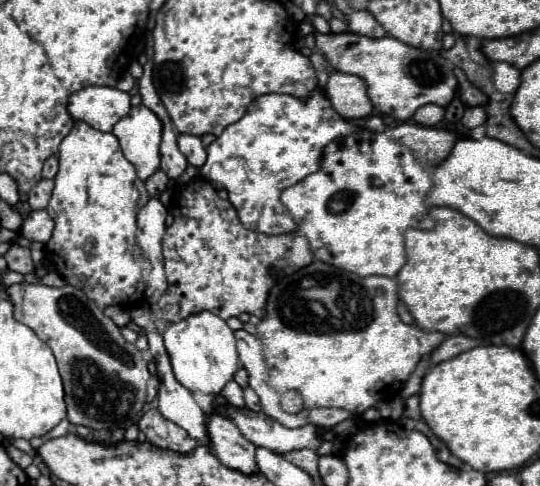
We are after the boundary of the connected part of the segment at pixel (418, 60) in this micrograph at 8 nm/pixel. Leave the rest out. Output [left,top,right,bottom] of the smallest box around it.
[315,31,457,121]

